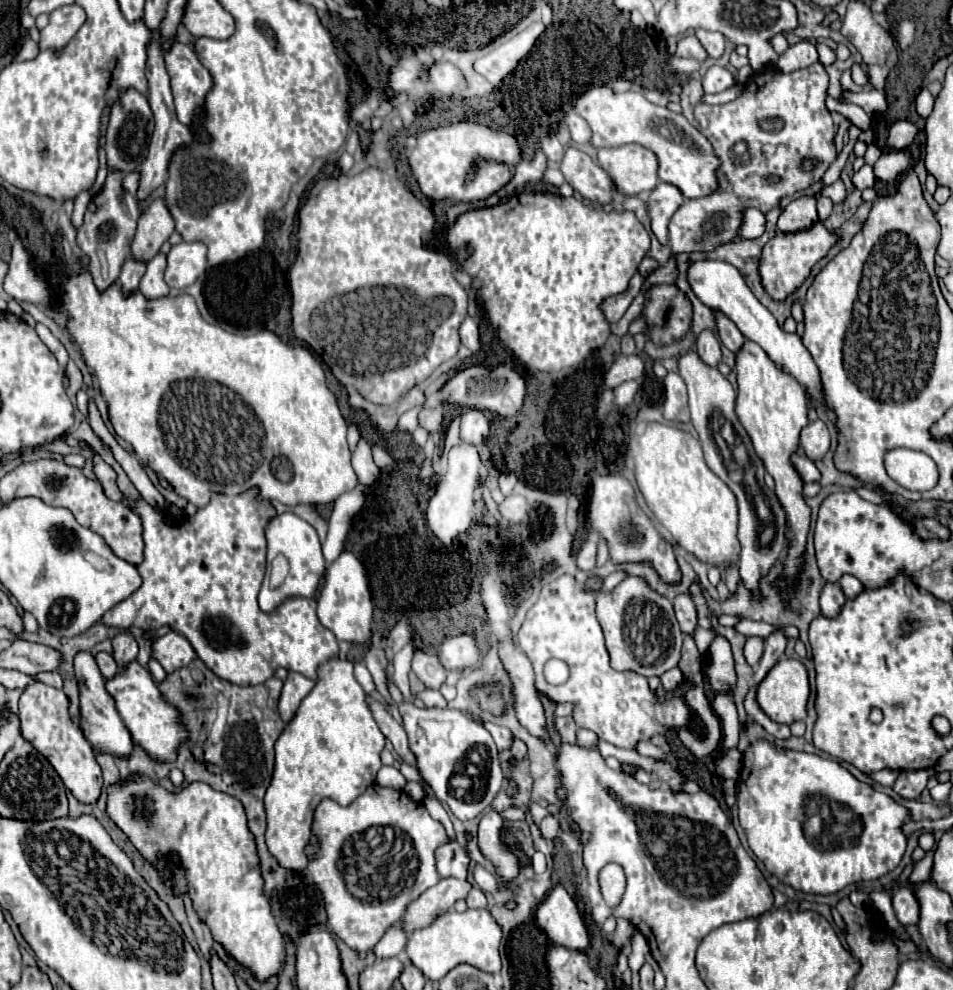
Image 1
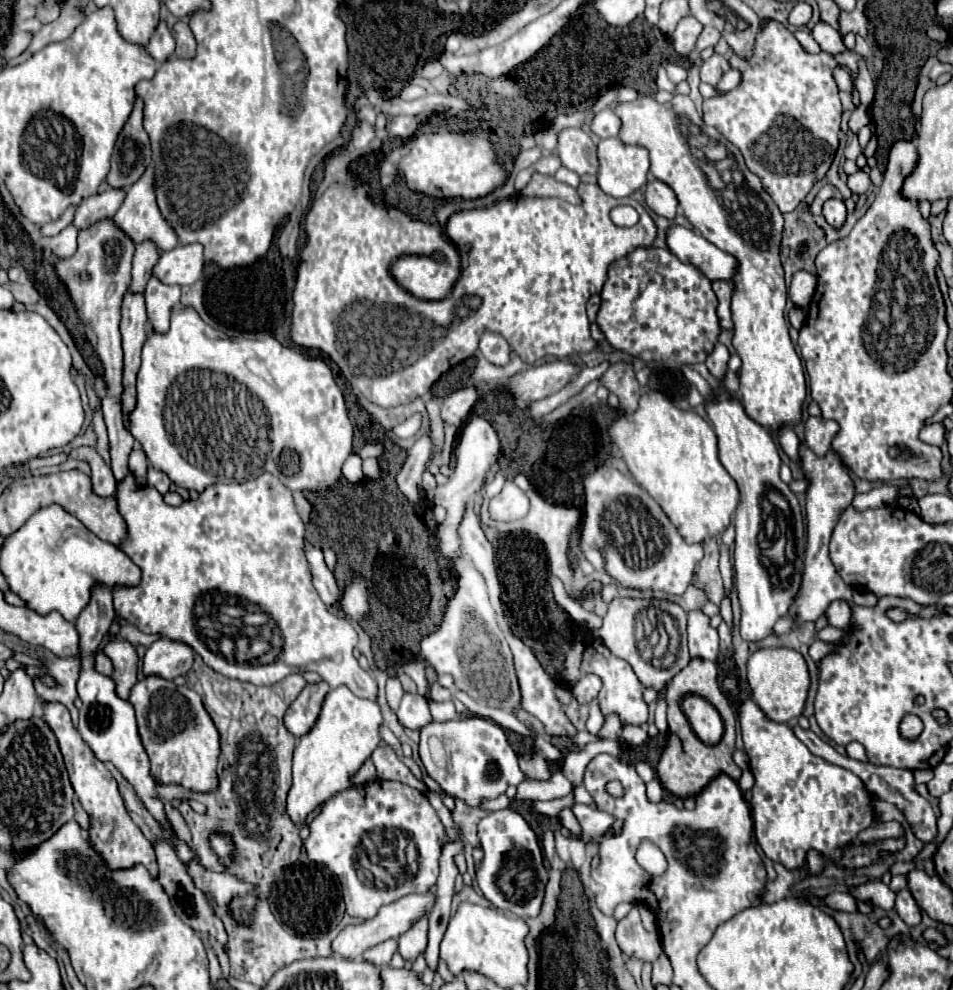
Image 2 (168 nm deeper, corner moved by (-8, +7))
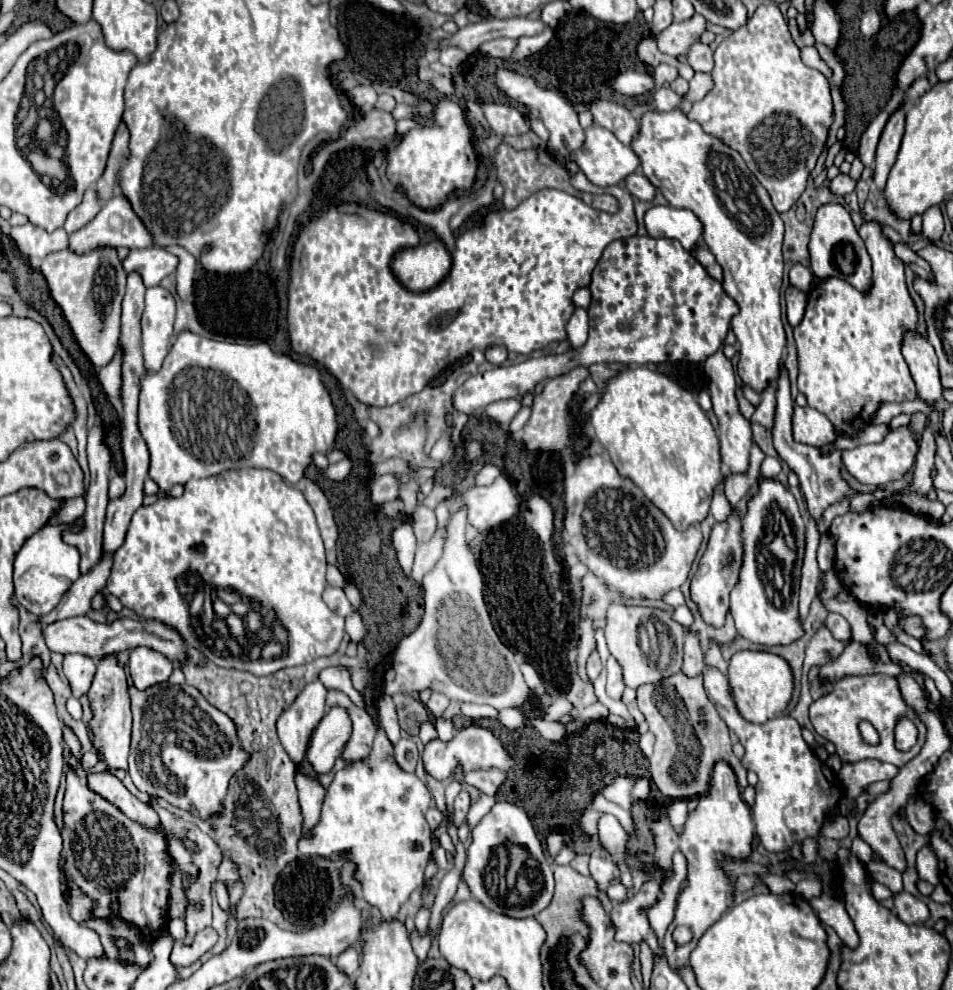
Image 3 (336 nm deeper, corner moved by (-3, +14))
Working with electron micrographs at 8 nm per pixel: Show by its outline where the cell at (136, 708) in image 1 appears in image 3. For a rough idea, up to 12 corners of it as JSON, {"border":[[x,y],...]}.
{"border":[[188,684],[130,686],[138,790],[206,818],[248,760]]}

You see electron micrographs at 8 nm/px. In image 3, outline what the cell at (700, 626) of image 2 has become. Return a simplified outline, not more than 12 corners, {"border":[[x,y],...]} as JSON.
{"border":[[688,630],[682,672],[696,676],[704,670],[704,654],[696,632]]}

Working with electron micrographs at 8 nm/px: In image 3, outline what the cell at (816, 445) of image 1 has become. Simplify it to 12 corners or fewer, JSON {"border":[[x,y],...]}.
{"border":[[794,406],[794,440],[812,446],[838,436],[810,406]]}

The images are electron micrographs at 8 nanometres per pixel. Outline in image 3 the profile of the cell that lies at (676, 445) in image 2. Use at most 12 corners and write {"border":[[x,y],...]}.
{"border":[[648,366],[606,384],[590,422],[676,530],[722,484],[716,430]]}

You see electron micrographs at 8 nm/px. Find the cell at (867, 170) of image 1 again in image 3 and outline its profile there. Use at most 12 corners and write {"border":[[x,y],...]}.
{"border":[[838,174],[830,190],[836,196],[850,194],[856,180],[850,174]]}

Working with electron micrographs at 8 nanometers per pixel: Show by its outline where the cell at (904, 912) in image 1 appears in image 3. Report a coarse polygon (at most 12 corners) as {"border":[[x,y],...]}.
{"border":[[904,890],[894,910],[906,924],[922,924],[928,906]]}

